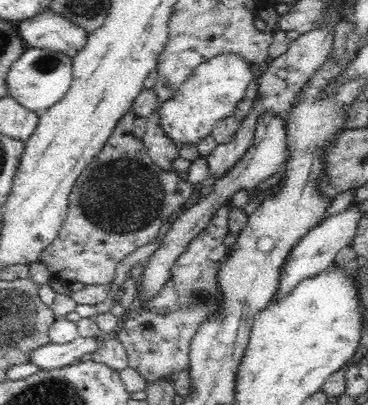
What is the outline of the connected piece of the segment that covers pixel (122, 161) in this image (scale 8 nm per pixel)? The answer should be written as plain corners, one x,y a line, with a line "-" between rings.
131,108
129,112
126,112
114,126
113,132
108,136
106,143
102,146
101,150
92,158
92,161
80,172
77,177
76,183
71,190
69,196
68,213
66,214
64,221
62,222
60,229
57,232
57,236
40,252
38,259
47,264
47,270
51,273
53,279
62,280
66,284
71,282
81,282
81,284
111,284
115,276
115,268
117,264
123,260
126,256
129,256
131,252
135,252
137,248
145,246
145,244
151,244
155,241
161,226
163,226
165,220
169,218
174,212
177,212
181,206
183,206
192,194
193,186
185,180
179,177
179,173
176,171
163,172
147,154
145,145
138,138
133,136
132,130
134,127
134,120
137,118
136,112

